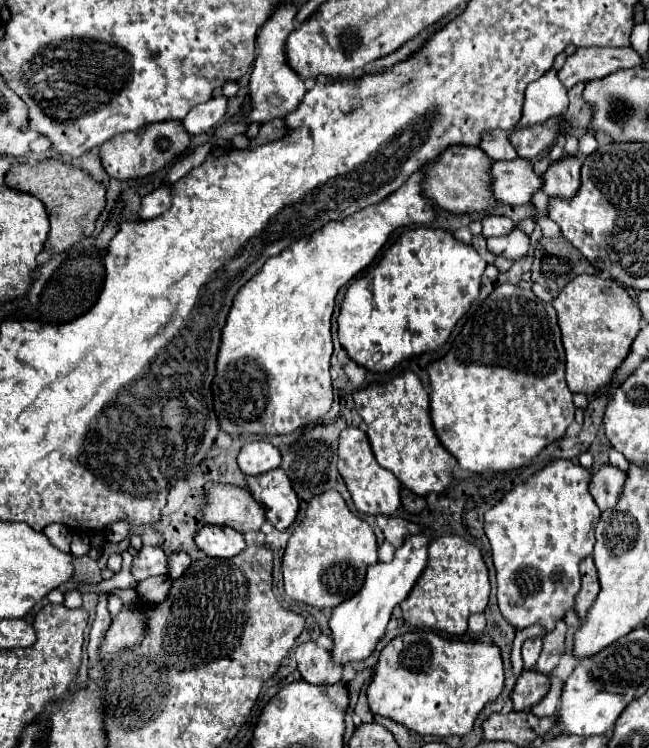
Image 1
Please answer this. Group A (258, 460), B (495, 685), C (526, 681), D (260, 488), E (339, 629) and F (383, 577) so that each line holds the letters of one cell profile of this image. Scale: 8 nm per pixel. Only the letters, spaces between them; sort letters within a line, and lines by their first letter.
A
B
C
D
E F

